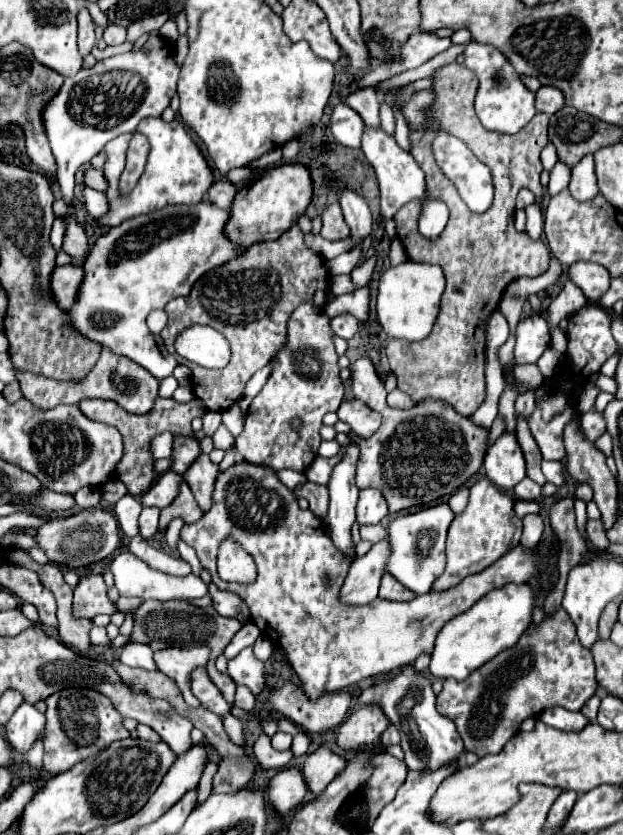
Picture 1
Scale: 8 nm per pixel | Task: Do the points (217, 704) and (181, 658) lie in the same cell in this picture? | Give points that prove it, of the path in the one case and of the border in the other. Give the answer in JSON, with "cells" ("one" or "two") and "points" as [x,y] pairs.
{"cells":"two","points":[[200,706],[200,701],[197,699],[197,697],[195,697],[195,695],[193,695],[193,692],[190,688],[190,674],[196,668],[205,666]]}

